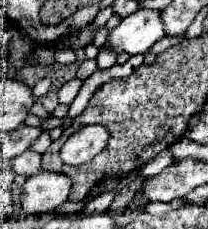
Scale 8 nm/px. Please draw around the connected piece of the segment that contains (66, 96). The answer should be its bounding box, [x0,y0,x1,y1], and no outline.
[58,78,82,106]

